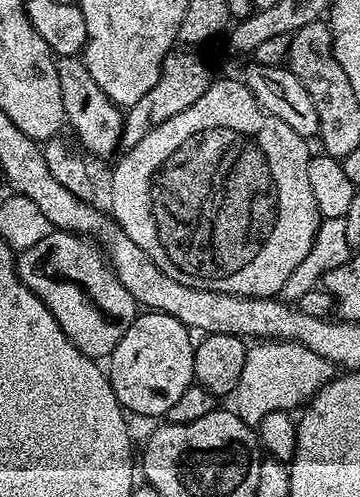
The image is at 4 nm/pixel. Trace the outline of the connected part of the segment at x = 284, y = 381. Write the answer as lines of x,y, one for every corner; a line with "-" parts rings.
255,342
248,347
247,357
245,358
245,367
241,369
241,379
237,381
237,390
233,394
233,401
235,400
235,405
233,405
233,411
236,416
241,418
241,422
252,426
258,426
261,424
262,420
267,414
273,414
274,411
288,412
290,413
293,408
306,405
307,401
319,391
321,386
325,386
329,381
336,375
337,368
336,365
332,364
330,360
326,360
321,356
321,354
315,354
313,350
309,350
304,346
304,344
296,344
294,342

